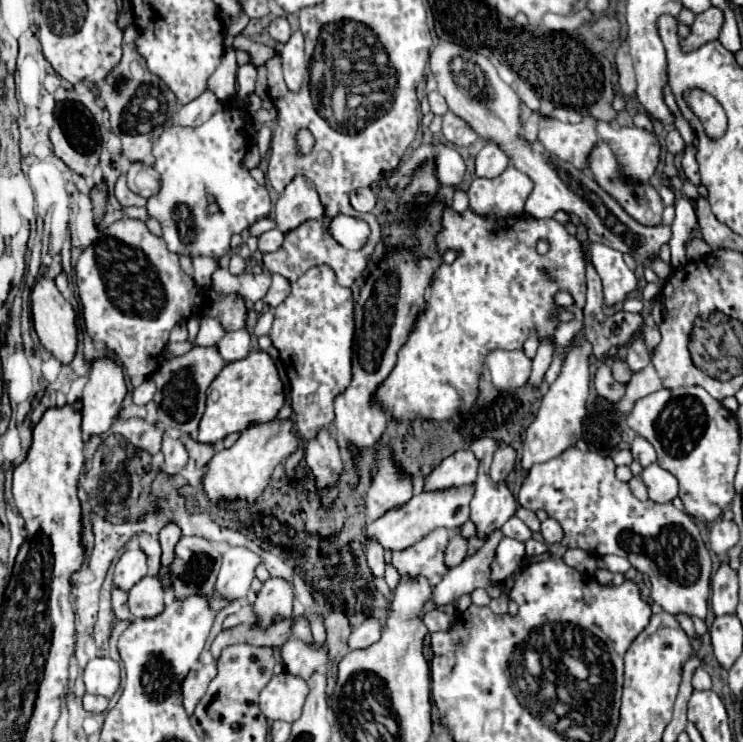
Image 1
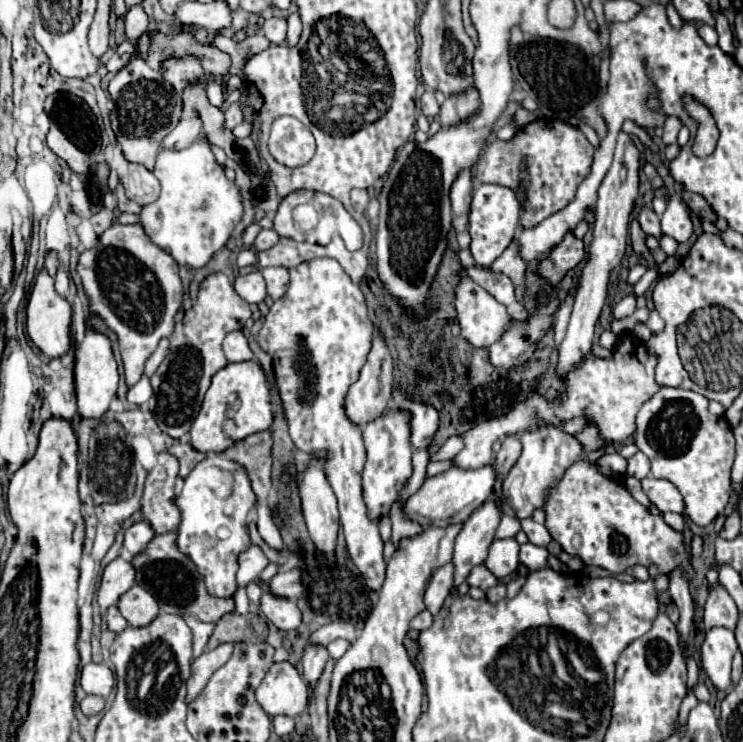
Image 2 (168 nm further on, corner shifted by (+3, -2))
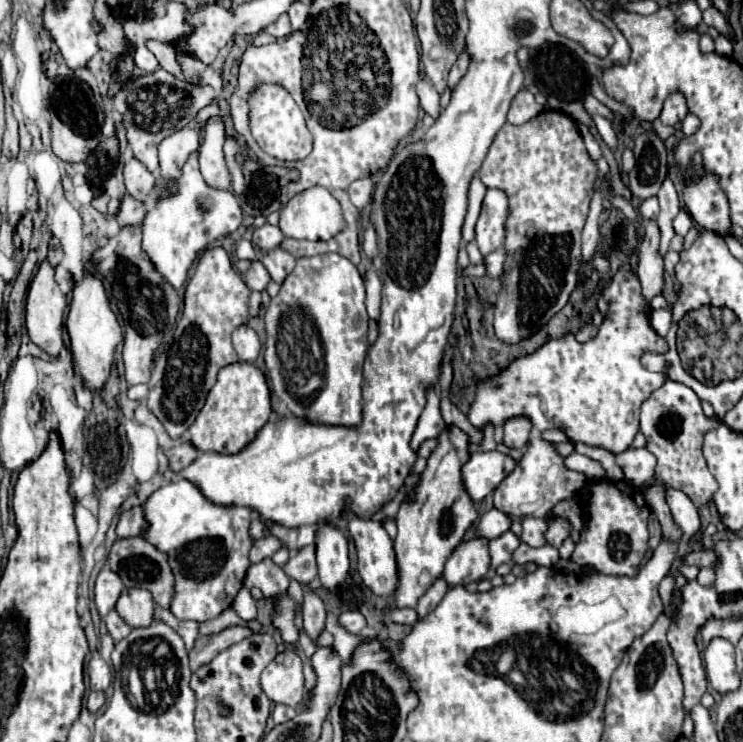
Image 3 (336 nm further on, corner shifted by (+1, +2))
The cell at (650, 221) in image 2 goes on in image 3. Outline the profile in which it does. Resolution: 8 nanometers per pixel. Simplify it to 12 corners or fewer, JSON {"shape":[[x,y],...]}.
{"shape":[[641,219],[639,281],[651,301],[663,289],[659,225]]}

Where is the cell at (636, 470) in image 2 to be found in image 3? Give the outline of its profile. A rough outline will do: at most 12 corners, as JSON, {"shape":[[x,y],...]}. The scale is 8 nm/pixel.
{"shape":[[643,449],[617,455],[625,481],[641,487],[655,475],[655,457]]}

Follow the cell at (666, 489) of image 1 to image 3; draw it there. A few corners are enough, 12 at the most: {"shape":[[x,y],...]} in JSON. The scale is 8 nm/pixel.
{"shape":[[665,487],[673,519],[683,529],[679,555],[701,529],[697,507],[683,491]]}

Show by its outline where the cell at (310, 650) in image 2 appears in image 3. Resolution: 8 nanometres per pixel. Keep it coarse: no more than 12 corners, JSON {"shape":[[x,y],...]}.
{"shape":[[303,587],[305,633],[317,643],[327,611],[311,587]]}

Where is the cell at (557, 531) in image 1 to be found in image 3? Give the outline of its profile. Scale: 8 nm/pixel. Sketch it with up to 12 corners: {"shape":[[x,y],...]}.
{"shape":[[523,517],[521,541],[543,547],[547,519]]}

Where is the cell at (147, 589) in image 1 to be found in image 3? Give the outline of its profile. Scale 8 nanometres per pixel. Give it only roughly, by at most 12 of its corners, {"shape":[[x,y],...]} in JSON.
{"shape":[[147,589],[121,593],[115,609],[129,627],[147,627],[155,603]]}

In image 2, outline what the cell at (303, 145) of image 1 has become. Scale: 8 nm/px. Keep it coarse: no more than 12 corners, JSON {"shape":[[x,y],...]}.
{"shape":[[277,117],[269,153],[287,167],[315,155],[311,131],[293,117]]}

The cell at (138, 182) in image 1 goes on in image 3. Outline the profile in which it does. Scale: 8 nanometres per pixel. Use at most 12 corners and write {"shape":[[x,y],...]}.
{"shape":[[131,159],[125,165],[129,195],[147,201],[155,191],[155,175]]}

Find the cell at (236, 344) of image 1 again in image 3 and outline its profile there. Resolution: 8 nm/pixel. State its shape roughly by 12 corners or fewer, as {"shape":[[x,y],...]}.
{"shape":[[251,327],[233,331],[239,361],[253,363],[261,341]]}

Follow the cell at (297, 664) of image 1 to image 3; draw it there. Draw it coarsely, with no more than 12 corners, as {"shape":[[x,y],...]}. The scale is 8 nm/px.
{"shape":[[343,611],[339,625],[351,635],[365,629],[365,617],[359,611]]}

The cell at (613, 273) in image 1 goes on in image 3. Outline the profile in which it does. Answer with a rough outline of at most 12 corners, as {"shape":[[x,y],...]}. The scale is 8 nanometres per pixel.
{"shape":[[569,115],[505,123],[477,175],[511,215],[495,335],[567,305],[597,163]]}

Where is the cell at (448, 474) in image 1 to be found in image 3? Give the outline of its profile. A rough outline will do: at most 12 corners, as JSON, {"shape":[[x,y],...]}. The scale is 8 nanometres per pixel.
{"shape":[[629,265],[595,339],[553,339],[479,383],[471,425],[629,449],[667,343]]}

